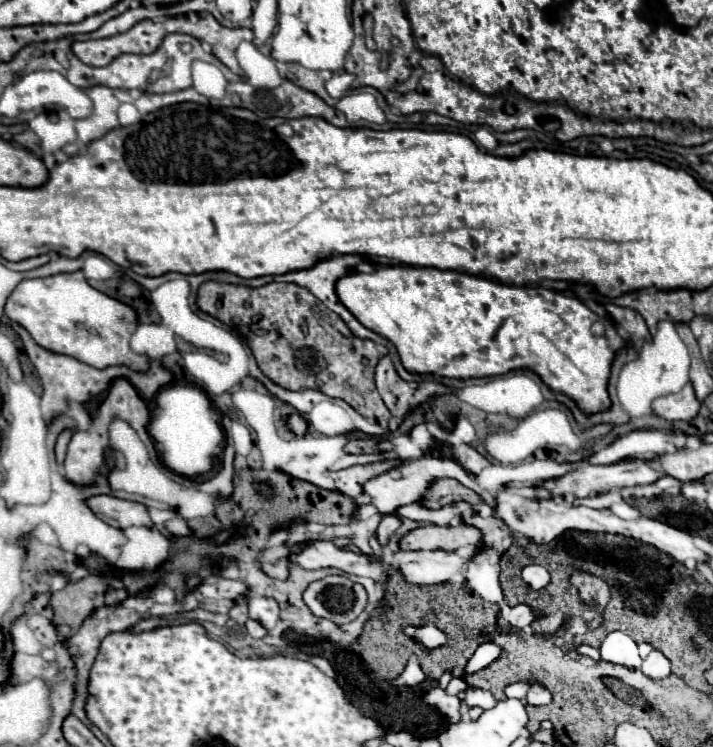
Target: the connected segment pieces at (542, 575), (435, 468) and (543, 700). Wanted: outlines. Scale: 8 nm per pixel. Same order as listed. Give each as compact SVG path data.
M541 565L526 566L521 572L521 577L532 589L546 587L551 579L548 570Z
M442 443L440 447L434 449L434 453L430 455L424 455L420 459L414 459L414 461L404 461L396 467L392 467L390 471L384 471L372 479L366 481L364 485L364 493L372 495L372 505L378 507L378 511L384 511L384 513L392 513L396 511L398 507L402 505L408 505L408 503L416 503L420 501L428 491L430 491L430 485L436 481L436 479L442 479L442 477L452 477L452 479L458 479L460 483L468 485L468 487L476 487L474 479L462 469L460 461L448 451L448 447Z
M532 683L532 685L528 687L526 701L528 701L530 705L548 705L548 703L552 701L552 693L550 693L544 685L540 685L540 683Z

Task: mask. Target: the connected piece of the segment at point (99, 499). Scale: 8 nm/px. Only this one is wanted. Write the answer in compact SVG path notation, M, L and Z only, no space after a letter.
M92 495L86 499L86 505L96 517L100 517L102 521L118 529L132 527L132 525L152 527L148 511L142 503L124 501L114 495Z

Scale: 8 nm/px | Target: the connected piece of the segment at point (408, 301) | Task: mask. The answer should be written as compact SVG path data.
M374 265L370 273L344 275L336 283L342 305L368 329L386 337L398 349L402 365L410 373L432 373L442 377L496 377L526 367L536 371L552 389L572 397L586 413L602 411L610 405L606 385L614 353L626 345L614 325L592 313L580 299L544 287L512 287L468 273L442 271L410 265Z

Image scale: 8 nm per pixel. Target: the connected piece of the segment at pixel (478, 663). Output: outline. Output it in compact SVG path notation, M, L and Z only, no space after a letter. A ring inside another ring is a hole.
M482 643L476 653L472 655L472 659L468 661L468 667L466 671L472 673L472 671L478 671L478 669L484 669L486 665L490 665L492 661L496 661L500 657L500 647L496 643Z

